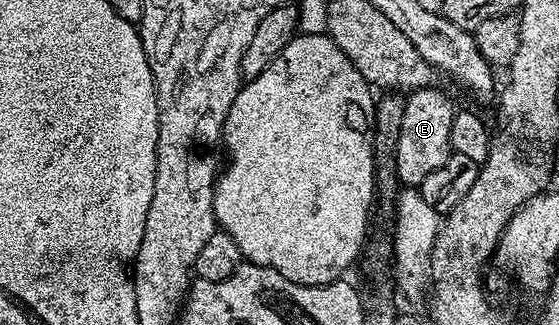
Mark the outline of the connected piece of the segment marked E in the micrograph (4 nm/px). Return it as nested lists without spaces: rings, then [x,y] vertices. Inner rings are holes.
[[[438,86],[423,87],[419,91],[410,92],[404,98],[405,113],[401,113],[401,133],[395,146],[395,164],[400,184],[418,187],[433,169],[441,169],[445,161],[452,155],[449,145],[449,129],[453,126],[453,117],[457,110],[441,92]]]

